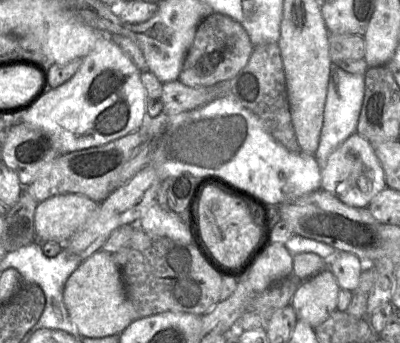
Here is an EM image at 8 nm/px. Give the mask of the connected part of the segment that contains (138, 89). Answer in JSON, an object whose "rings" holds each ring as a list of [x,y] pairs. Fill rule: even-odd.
{"rings":[[[103,34],[90,53],[81,59],[78,71],[70,80],[55,89],[49,89],[30,109],[18,116],[22,123],[48,134],[60,154],[103,146],[141,128],[146,116],[146,90],[140,75],[141,71],[119,45],[109,35]]]}

